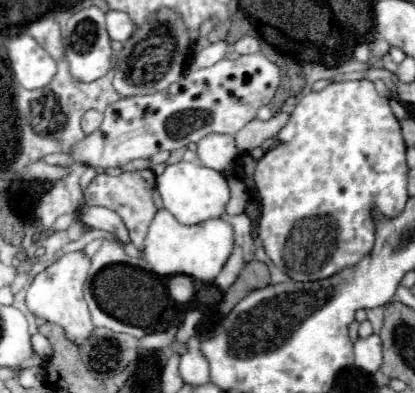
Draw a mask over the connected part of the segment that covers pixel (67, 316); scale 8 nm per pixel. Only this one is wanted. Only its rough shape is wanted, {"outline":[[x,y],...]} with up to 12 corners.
{"outline":[[66,253],[38,273],[28,309],[82,345],[94,331],[82,295],[90,257]]}

